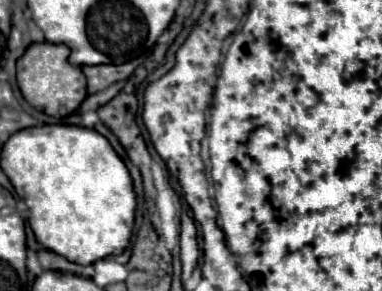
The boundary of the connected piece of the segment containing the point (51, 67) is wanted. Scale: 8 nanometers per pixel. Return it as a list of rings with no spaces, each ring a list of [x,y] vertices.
[[[33,43],[27,47],[25,55],[17,61],[17,85],[25,101],[57,119],[63,119],[79,109],[87,97],[87,81],[81,67],[73,67],[67,61],[69,47],[53,43]]]

